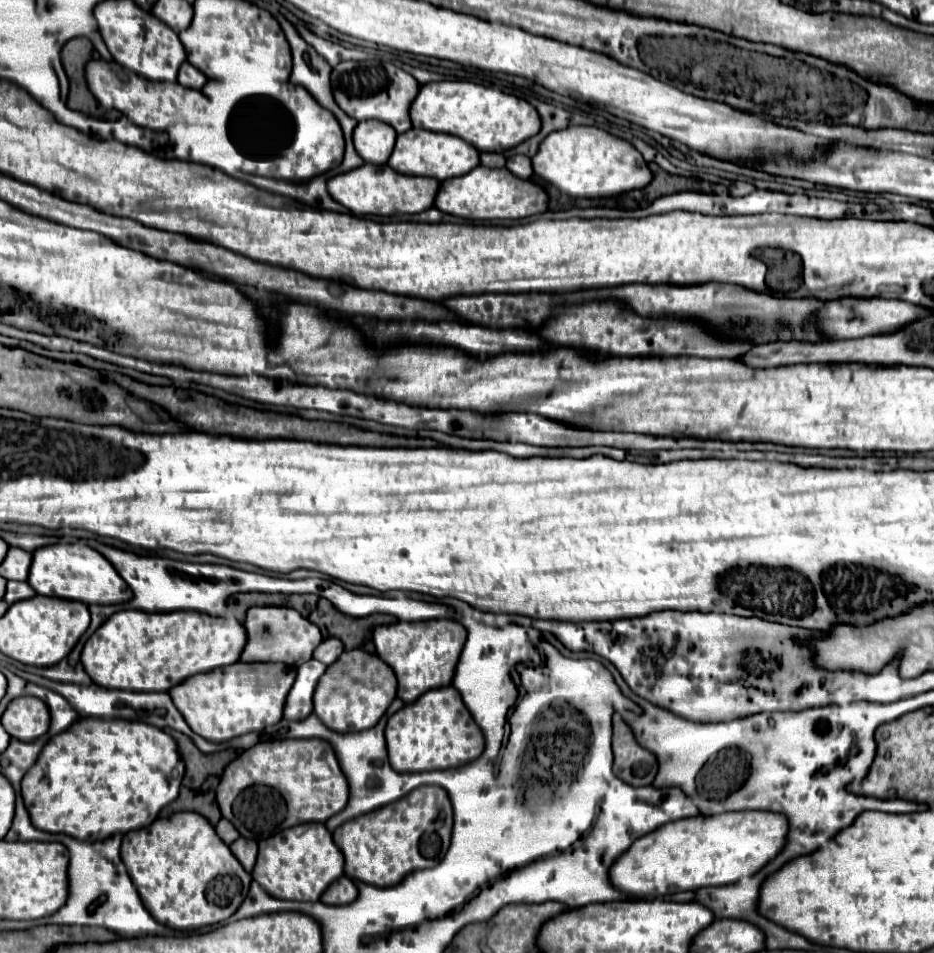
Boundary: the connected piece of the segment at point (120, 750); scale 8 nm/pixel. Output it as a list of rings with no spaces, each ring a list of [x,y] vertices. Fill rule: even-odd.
[[[79,719],[77,723],[73,723],[73,727],[69,727],[69,731],[63,731],[61,735],[55,735],[43,747],[37,763],[23,777],[21,791],[23,791],[25,807],[27,807],[29,815],[31,815],[31,823],[37,829],[47,831],[47,833],[65,833],[65,835],[71,835],[71,837],[75,837],[79,841],[105,841],[115,833],[129,833],[129,831],[135,831],[135,829],[141,829],[141,827],[147,827],[149,823],[153,823],[157,819],[159,811],[165,805],[169,805],[169,803],[173,803],[177,799],[181,781],[183,781],[183,759],[181,759],[181,755],[177,751],[175,739],[169,733],[165,733],[163,729],[149,727],[147,723],[125,721],[125,719]]]

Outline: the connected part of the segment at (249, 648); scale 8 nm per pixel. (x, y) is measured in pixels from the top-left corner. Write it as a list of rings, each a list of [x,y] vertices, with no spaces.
[[[251,607],[245,619],[247,645],[241,653],[243,663],[285,663],[289,667],[301,667],[313,655],[313,649],[321,643],[321,631],[317,625],[301,617],[289,607]]]

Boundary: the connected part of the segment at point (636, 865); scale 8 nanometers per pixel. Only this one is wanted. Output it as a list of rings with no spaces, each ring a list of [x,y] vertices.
[[[733,811],[725,815],[697,815],[689,819],[681,819],[677,823],[669,823],[659,827],[653,835],[645,835],[645,839],[637,839],[633,847],[617,859],[611,871],[611,883],[617,889],[629,891],[629,895],[669,895],[679,891],[695,891],[709,885],[729,885],[737,883],[741,877],[755,875],[767,863],[771,863],[787,843],[789,821],[785,815],[771,811]]]

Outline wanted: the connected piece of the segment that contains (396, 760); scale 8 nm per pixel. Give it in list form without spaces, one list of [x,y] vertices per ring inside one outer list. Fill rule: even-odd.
[[[451,685],[427,691],[417,701],[413,701],[411,705],[405,705],[395,715],[391,715],[385,727],[385,739],[389,749],[389,763],[395,771],[433,771],[433,769],[461,767],[477,759],[483,753],[483,745],[485,745],[481,729],[477,727],[471,713],[463,705],[459,691]]]

